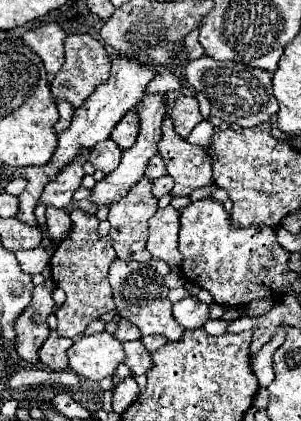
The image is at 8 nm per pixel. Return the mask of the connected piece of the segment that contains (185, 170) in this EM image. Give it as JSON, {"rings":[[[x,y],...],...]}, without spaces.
{"rings":[[[166,116],[162,122],[162,138],[158,142],[158,152],[164,158],[168,174],[174,178],[174,188],[170,192],[176,196],[190,196],[194,190],[212,186],[212,164],[208,154],[200,146],[192,146],[180,136],[176,136],[172,120]]]}

